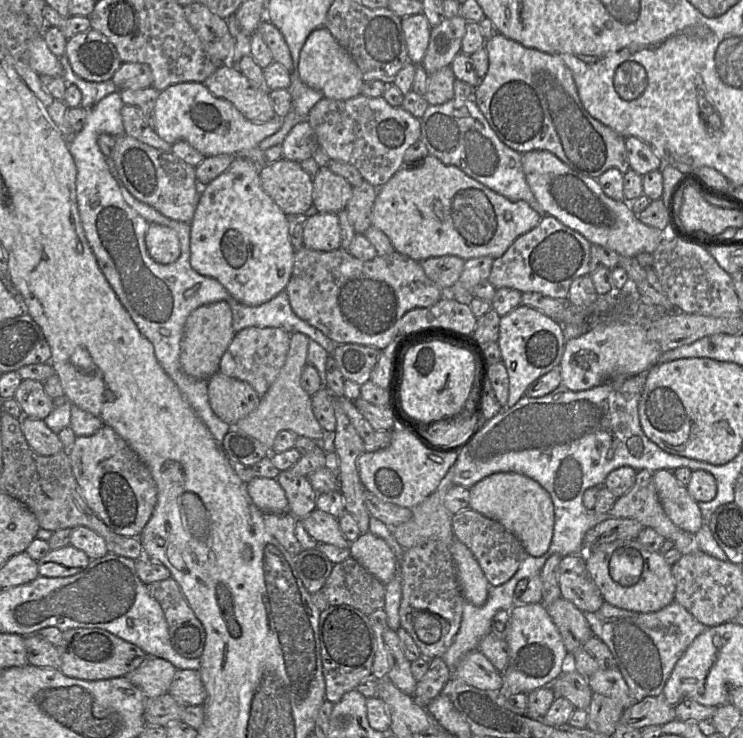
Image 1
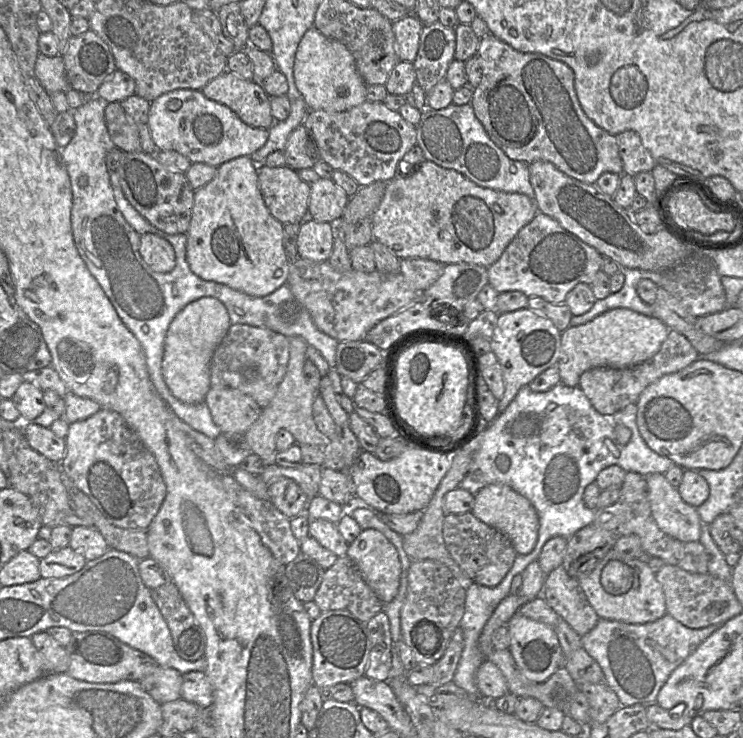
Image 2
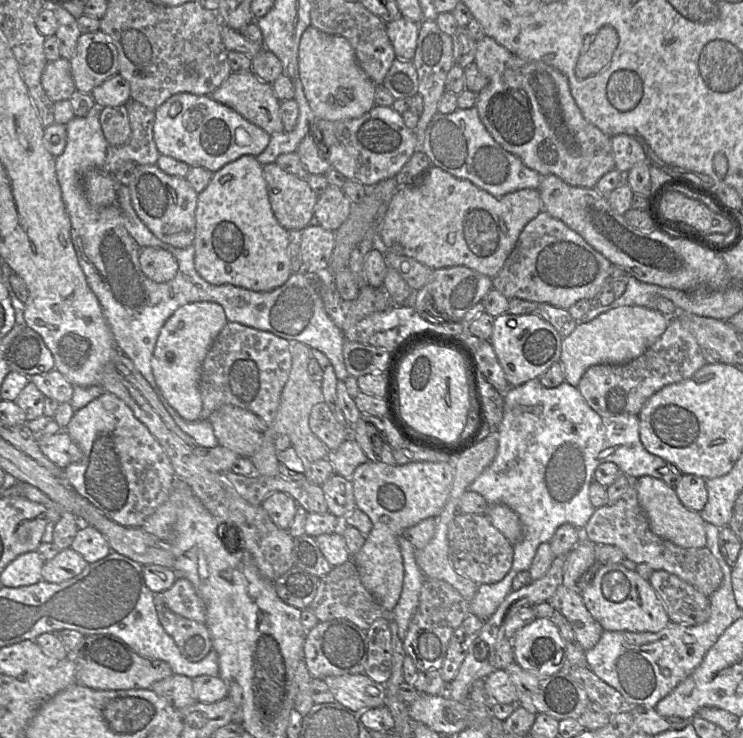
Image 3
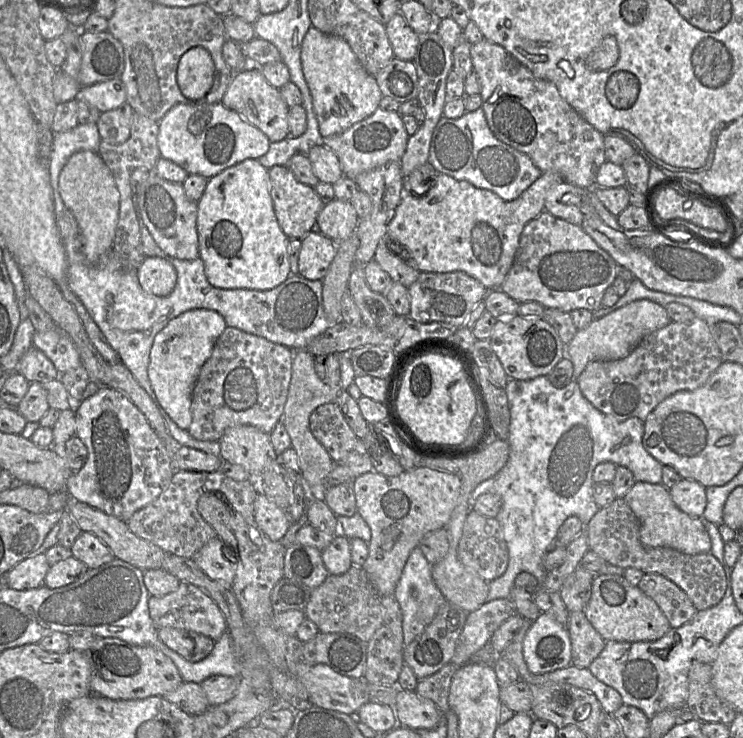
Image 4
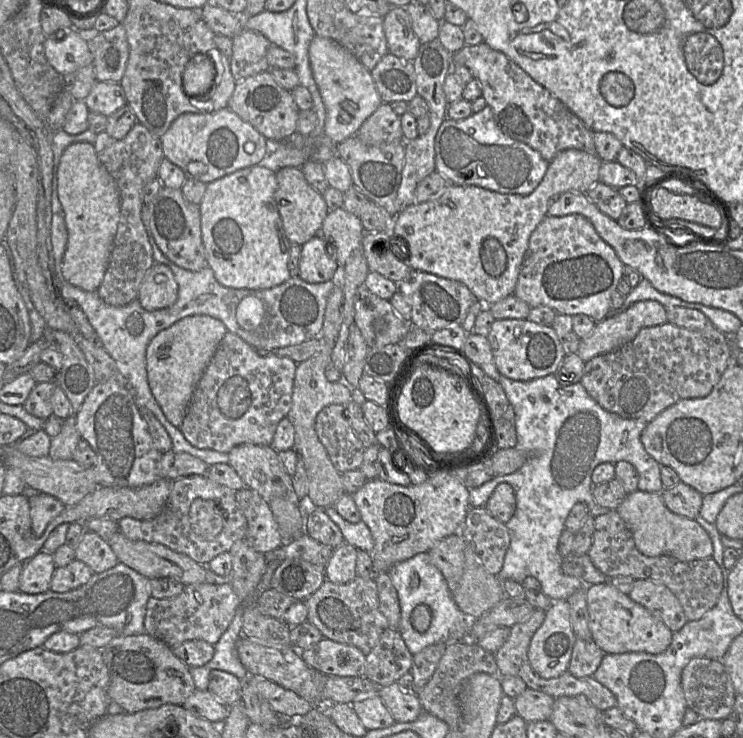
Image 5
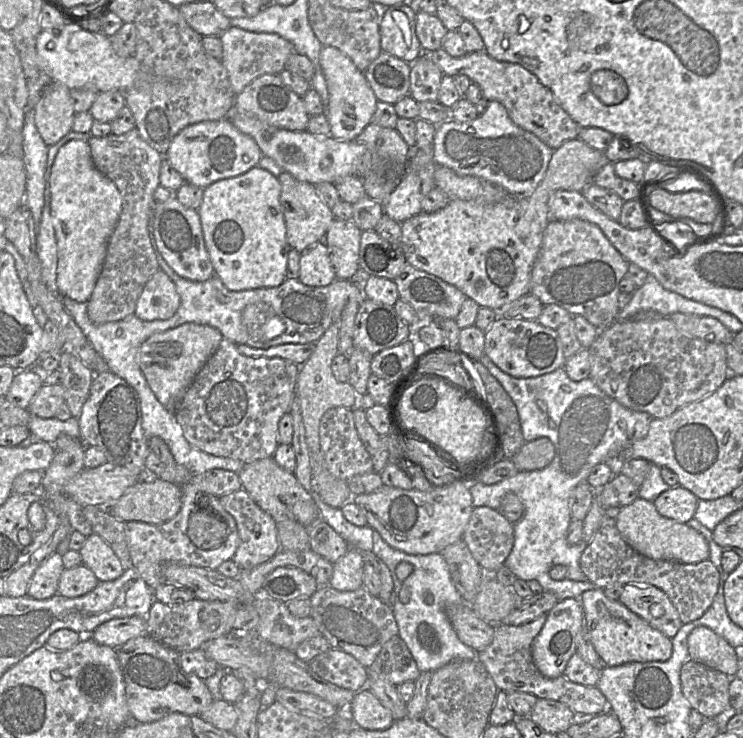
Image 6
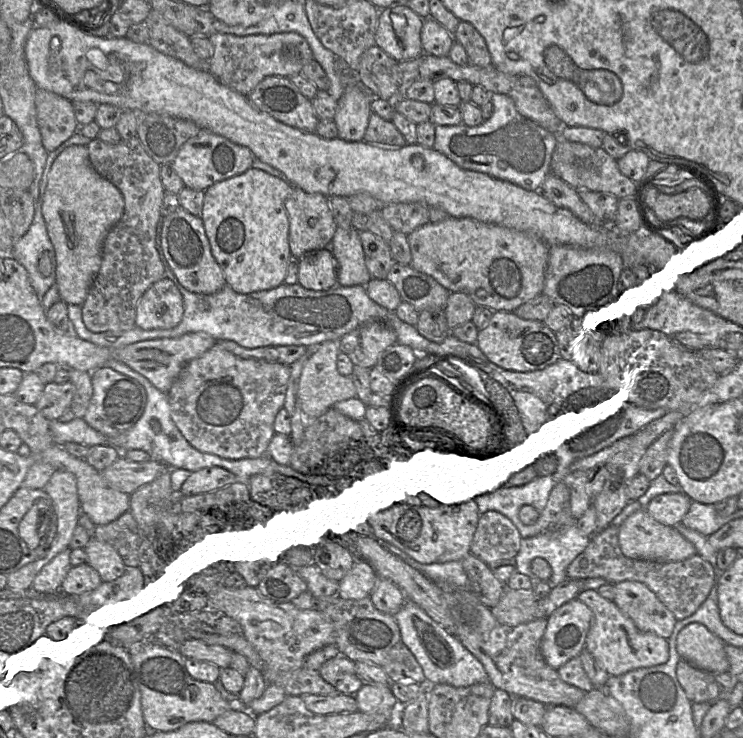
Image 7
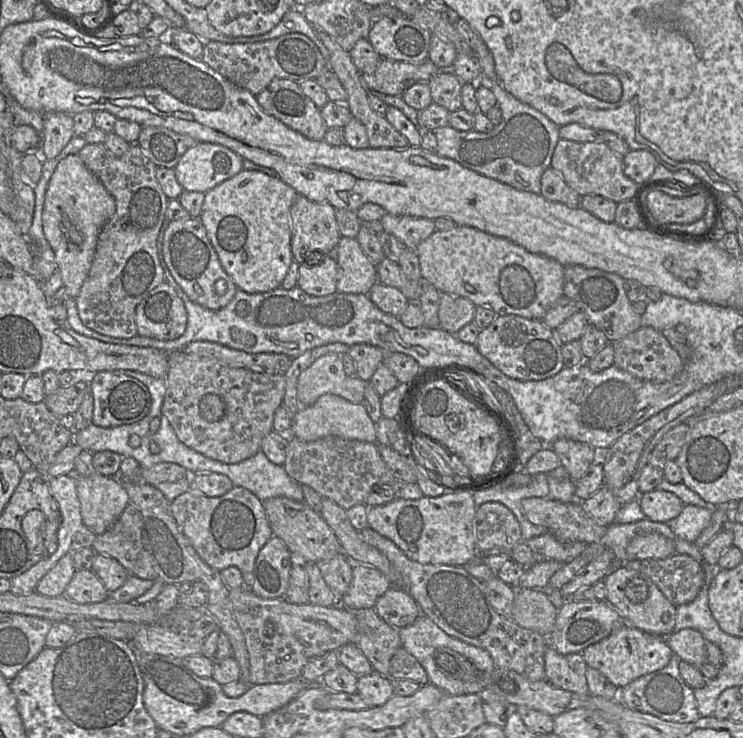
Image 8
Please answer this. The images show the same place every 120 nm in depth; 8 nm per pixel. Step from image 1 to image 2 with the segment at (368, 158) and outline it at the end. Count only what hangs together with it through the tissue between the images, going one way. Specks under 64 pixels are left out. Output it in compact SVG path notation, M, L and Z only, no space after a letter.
M365 101L342 112L309 111L304 122L310 139L315 140L321 160L334 170L351 176L359 186L374 182L389 182L398 174L398 163L417 144L416 126L408 123L398 111L390 110L383 102Z

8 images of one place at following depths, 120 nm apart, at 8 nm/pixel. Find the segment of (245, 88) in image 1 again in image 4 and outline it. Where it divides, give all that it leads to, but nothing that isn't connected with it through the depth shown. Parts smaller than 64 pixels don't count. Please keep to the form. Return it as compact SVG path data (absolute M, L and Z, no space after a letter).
M259 67L235 72L221 103L259 128L271 142L278 142L290 136L288 124L290 107L283 99L280 90L265 79Z

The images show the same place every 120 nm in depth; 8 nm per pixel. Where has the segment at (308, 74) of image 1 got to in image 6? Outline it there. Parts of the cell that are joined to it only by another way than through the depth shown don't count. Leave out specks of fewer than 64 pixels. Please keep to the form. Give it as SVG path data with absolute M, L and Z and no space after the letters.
M323 45L319 61L329 94L326 118L330 125L330 135L339 140L354 140L372 122L378 102L376 95L365 78L364 72L360 71L353 61L337 48Z

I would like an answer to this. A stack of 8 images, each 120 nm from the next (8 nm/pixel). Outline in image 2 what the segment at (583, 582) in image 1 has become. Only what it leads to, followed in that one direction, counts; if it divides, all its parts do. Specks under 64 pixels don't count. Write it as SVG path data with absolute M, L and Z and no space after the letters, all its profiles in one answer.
M562 565L545 577L541 596L580 637L591 631L600 619L579 580L570 576Z

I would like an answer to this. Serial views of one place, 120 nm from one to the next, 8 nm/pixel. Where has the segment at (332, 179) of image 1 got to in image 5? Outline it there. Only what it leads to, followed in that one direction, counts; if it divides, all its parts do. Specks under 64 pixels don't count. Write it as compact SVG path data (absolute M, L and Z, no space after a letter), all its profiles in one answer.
M339 208L329 211L324 219L321 231L316 236L332 241L337 248L337 264L344 267L353 251L361 247L366 232L358 216Z

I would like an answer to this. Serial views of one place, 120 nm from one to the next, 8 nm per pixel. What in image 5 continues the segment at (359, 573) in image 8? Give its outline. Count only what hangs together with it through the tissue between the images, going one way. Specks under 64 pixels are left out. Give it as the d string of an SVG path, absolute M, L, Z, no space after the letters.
M344 542L333 549L325 567L326 580L335 584L346 584L356 576L357 548Z

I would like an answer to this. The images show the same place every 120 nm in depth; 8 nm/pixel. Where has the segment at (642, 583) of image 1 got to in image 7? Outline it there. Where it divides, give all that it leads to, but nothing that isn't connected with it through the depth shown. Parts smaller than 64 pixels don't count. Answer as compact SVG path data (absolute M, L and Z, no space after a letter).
M582 590L577 599L586 604L593 612L585 648L610 676L622 675L638 668L665 664L668 661L667 639L653 633L641 632L613 601L603 598L597 590Z

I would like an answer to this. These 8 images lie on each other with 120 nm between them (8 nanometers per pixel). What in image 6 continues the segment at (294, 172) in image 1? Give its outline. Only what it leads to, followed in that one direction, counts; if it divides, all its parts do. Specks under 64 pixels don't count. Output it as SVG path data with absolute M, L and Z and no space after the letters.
M286 171L278 178L282 185L281 205L286 222L287 240L293 249L301 253L324 239L335 216L313 184L300 181Z

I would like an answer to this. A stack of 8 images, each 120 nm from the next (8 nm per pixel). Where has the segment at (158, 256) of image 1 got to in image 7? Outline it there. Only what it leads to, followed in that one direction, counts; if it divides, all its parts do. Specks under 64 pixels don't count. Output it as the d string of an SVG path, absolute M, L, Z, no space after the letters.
M167 277L152 284L140 297L135 325L143 330L171 329L183 317L183 298Z

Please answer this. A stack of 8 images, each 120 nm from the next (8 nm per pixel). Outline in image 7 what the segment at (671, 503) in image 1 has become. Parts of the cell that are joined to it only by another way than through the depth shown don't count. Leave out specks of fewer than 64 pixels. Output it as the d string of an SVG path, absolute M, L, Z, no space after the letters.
M645 508L631 514L618 528L622 553L631 559L676 562L697 555L694 545L674 527L656 521Z

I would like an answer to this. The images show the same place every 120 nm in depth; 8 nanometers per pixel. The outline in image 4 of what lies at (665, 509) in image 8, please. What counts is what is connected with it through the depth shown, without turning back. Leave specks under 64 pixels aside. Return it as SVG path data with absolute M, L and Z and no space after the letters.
M682 478L669 489L675 505L691 517L702 518L706 507L706 488L698 482Z

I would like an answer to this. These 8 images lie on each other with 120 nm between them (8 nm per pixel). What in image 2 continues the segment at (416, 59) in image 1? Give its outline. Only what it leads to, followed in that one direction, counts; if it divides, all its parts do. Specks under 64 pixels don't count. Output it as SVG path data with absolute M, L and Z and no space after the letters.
M415 14L391 22L396 39L396 51L400 60L413 63L424 25Z

